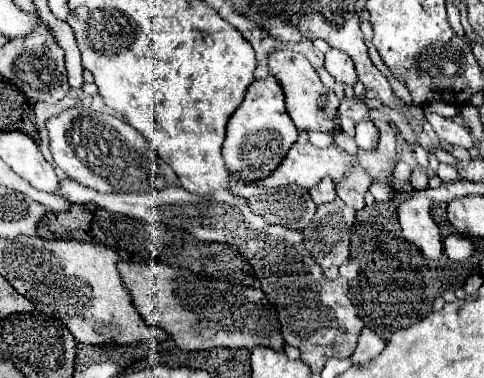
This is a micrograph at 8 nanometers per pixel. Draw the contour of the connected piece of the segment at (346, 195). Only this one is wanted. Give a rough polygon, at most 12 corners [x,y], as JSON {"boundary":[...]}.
{"boundary":[[361,167],[345,171],[337,185],[347,205],[361,211],[363,195],[371,185],[369,173]]}

